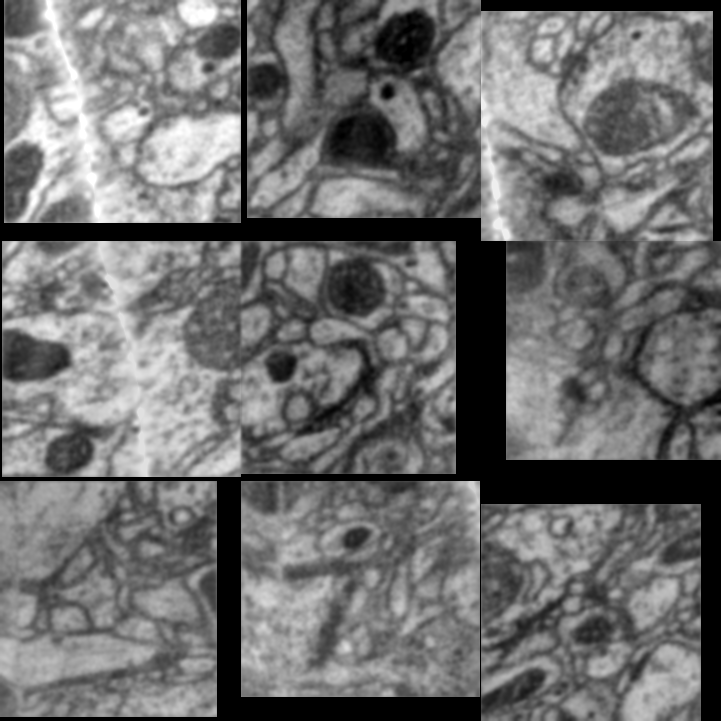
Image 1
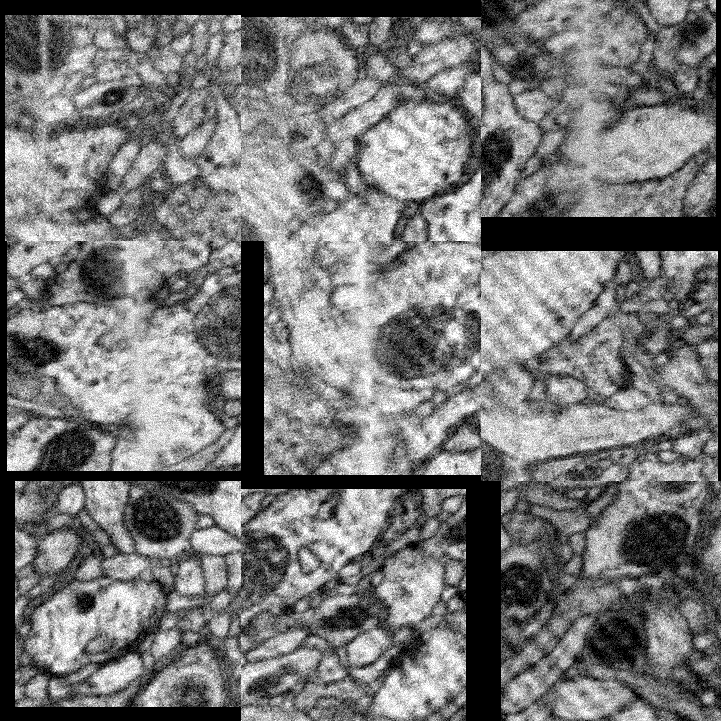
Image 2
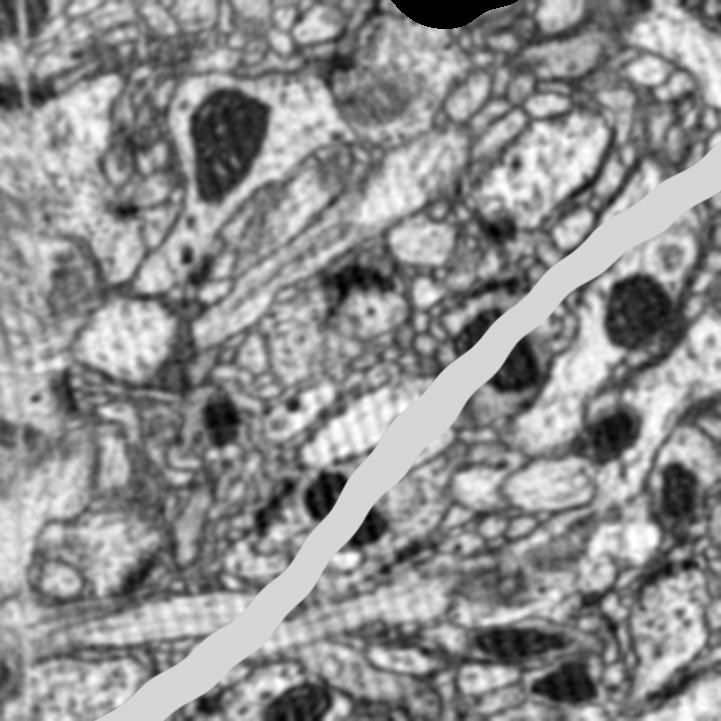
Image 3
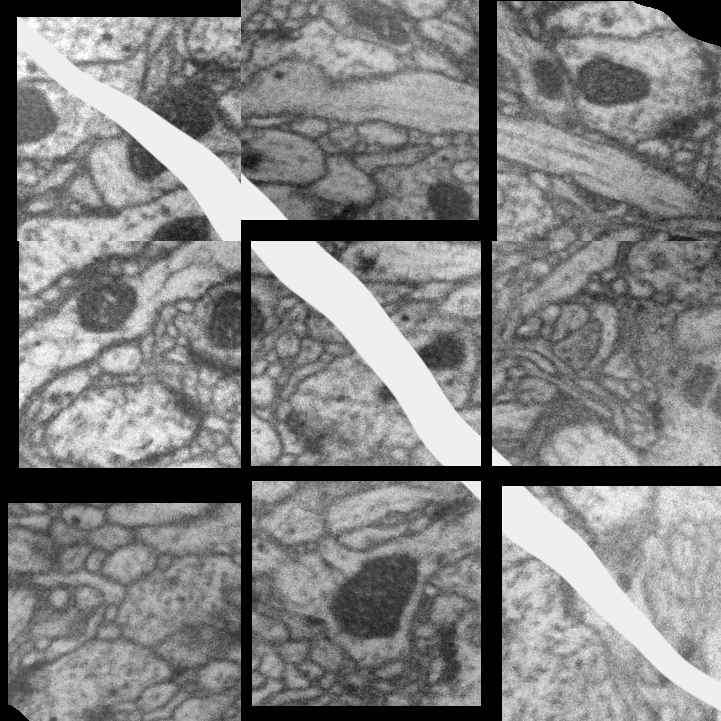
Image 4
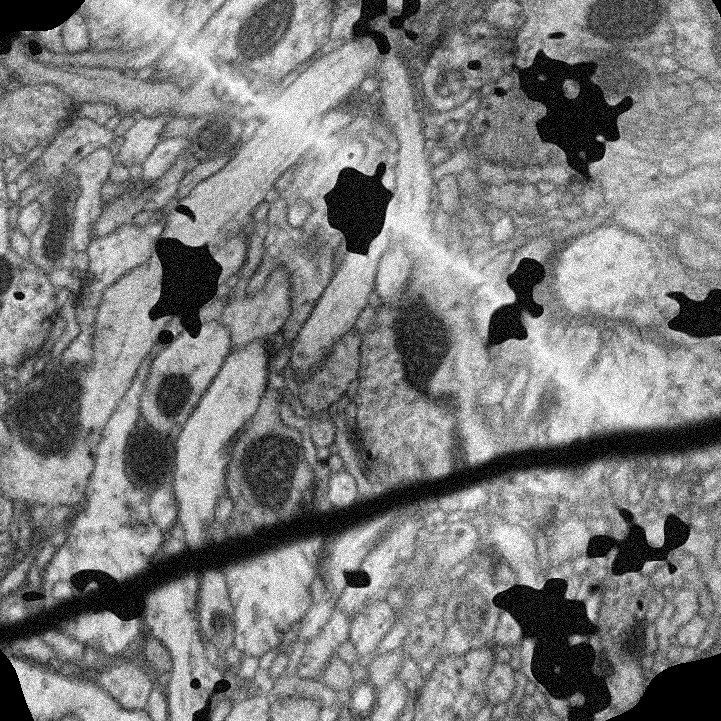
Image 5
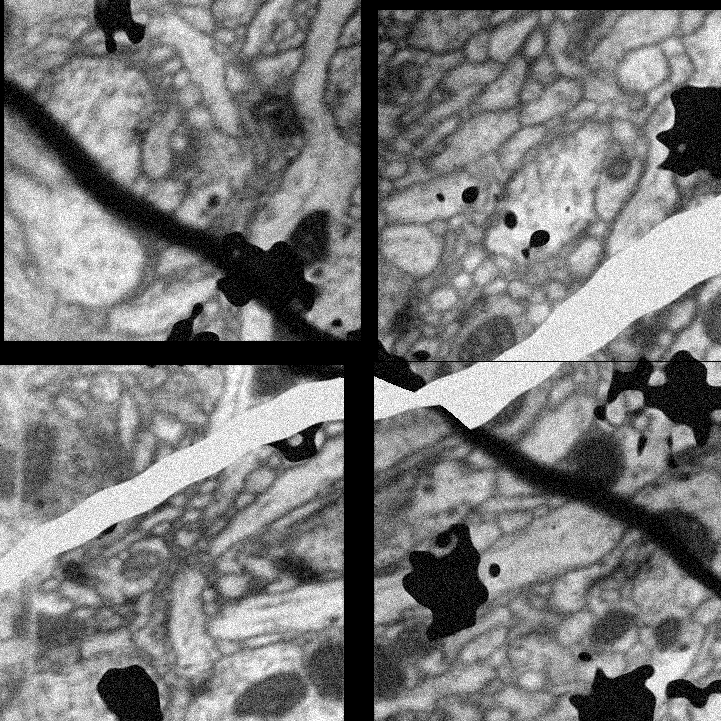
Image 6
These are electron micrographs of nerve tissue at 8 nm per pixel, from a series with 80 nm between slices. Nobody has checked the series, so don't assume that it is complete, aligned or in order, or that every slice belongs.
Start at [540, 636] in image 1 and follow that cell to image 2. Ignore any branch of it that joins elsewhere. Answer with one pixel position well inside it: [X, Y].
[291, 640]

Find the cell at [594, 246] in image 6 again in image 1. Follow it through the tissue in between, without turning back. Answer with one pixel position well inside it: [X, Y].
[306, 446]

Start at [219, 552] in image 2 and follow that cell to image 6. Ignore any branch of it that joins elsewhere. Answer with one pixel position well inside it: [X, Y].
[642, 71]

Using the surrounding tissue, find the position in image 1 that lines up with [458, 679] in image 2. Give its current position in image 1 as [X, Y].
[690, 693]

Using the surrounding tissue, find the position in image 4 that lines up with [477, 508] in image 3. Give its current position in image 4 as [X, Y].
[343, 162]

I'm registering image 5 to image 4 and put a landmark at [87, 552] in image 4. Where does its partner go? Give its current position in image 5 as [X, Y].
[337, 648]

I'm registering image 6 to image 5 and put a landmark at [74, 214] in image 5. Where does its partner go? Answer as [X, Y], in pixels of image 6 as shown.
[575, 648]

